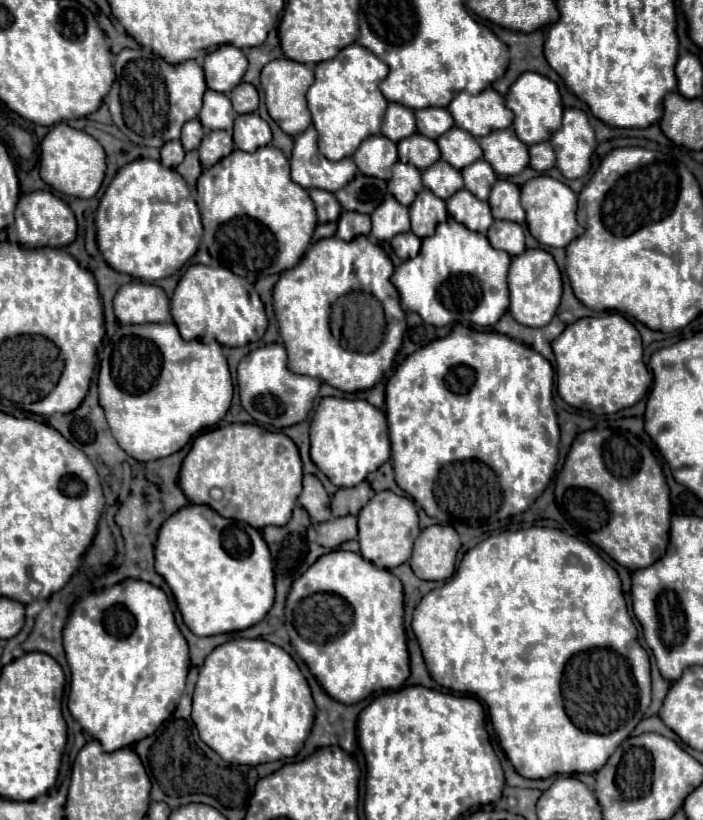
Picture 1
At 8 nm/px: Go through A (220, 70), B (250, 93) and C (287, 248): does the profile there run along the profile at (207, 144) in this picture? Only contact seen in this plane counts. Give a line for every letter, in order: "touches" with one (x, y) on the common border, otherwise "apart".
A: apart
B: apart
C: touches (220, 160)

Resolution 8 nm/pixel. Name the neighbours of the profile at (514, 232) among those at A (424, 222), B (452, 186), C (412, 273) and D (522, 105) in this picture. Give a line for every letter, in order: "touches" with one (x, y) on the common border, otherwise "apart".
A: apart
B: apart
C: touches (496, 248)
D: apart

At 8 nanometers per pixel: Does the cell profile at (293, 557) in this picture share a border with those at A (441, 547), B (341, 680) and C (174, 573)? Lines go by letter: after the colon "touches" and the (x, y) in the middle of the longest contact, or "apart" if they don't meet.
A: apart
B: touches (294, 580)
C: touches (271, 558)

